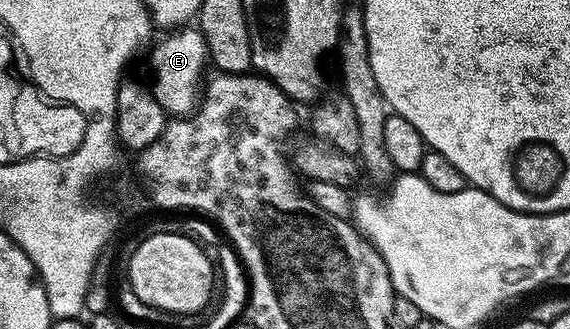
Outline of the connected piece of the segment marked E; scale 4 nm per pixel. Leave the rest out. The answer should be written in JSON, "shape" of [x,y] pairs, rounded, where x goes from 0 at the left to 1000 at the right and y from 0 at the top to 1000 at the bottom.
{"shape":[[[339,79],[305,88],[288,109],[293,112],[270,146],[265,170],[265,213],[270,237],[268,249],[265,246],[265,271],[277,316],[293,350],[321,359],[333,350],[349,316],[353,231],[367,182],[363,131],[354,97]]]}

